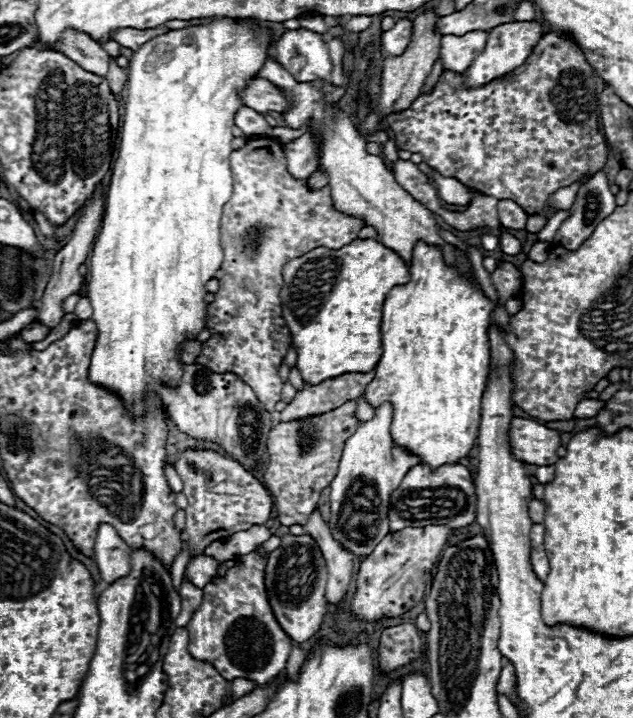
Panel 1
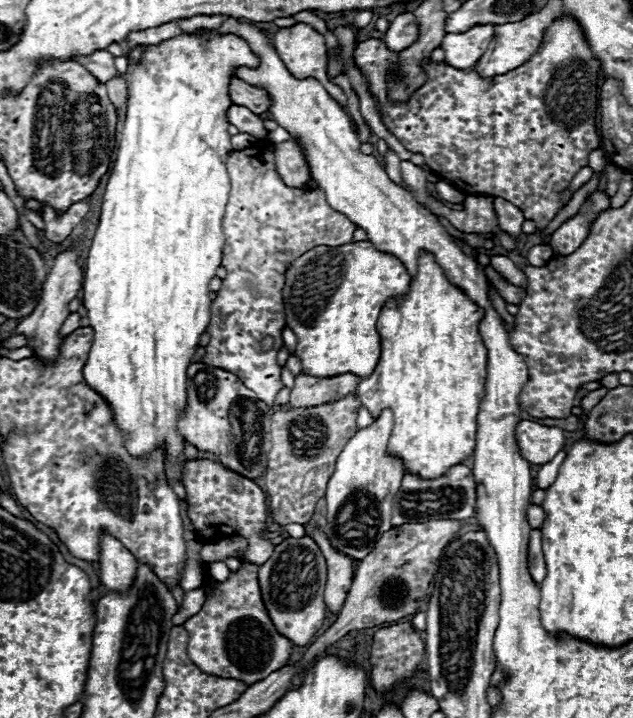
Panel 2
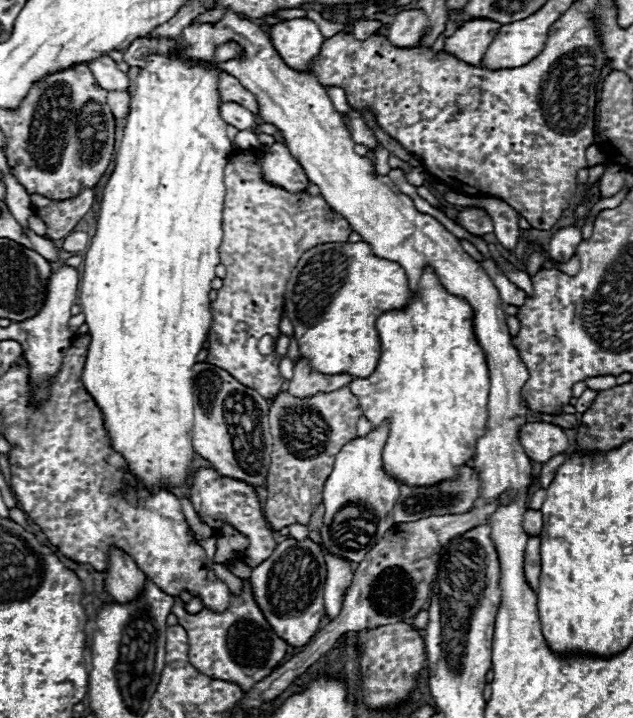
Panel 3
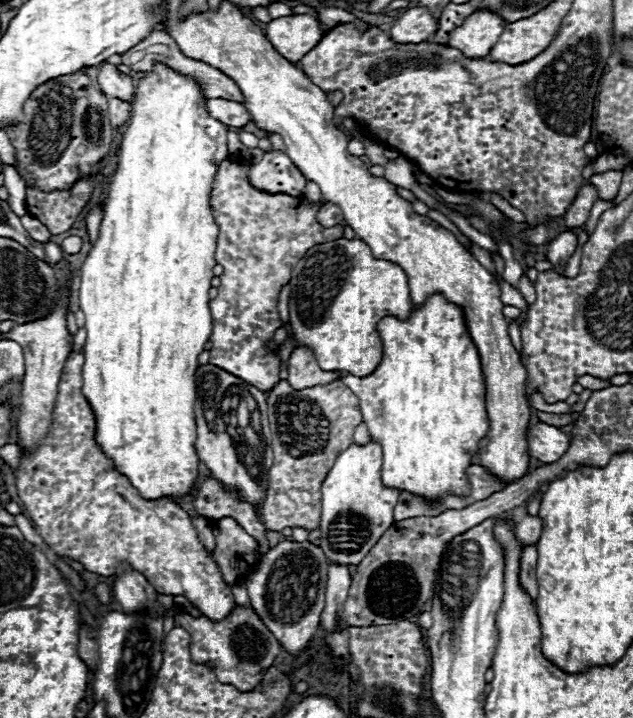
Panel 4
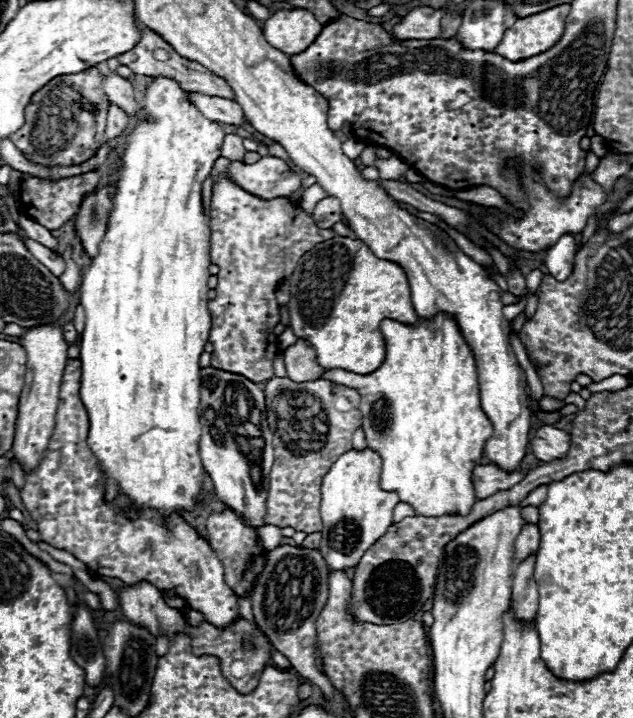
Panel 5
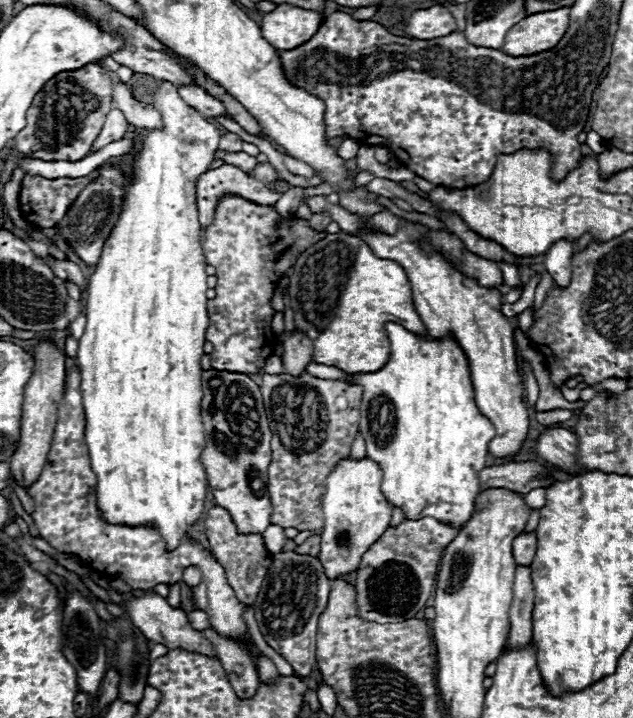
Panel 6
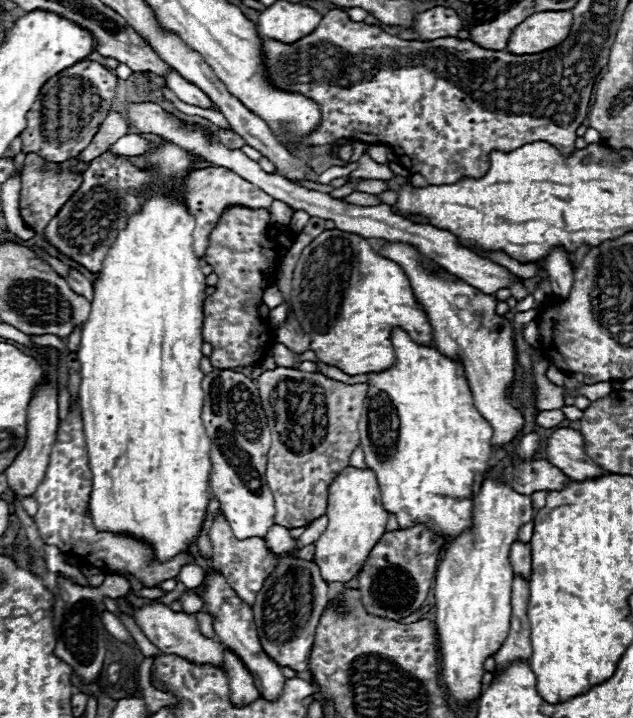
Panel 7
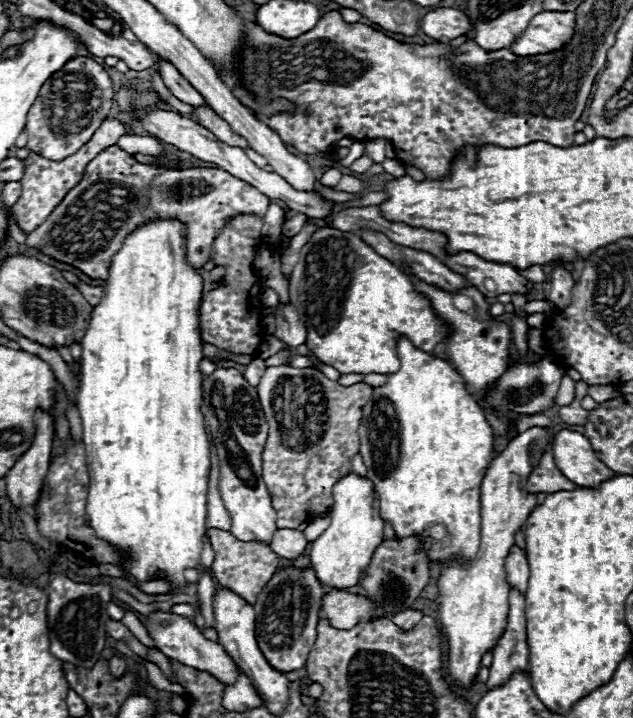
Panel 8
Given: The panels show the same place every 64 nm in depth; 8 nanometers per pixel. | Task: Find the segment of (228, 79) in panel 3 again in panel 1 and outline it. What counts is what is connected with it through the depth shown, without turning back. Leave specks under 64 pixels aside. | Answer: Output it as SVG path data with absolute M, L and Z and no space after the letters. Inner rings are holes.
M258 78L254 80L242 94L242 102L250 108L254 108L256 112L264 114L268 110L274 110L274 112L284 112L288 108L288 100L286 100L286 94L274 86L270 80L264 80L264 78Z

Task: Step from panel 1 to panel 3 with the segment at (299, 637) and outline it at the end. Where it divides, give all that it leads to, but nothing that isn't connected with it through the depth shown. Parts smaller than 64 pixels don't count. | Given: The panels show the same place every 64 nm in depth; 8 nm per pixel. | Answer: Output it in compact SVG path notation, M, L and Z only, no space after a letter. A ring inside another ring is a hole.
M310 538L282 540L268 560L252 568L250 582L254 588L254 598L274 632L290 646L306 646L318 632L324 616L322 590L326 582L326 562L320 544Z

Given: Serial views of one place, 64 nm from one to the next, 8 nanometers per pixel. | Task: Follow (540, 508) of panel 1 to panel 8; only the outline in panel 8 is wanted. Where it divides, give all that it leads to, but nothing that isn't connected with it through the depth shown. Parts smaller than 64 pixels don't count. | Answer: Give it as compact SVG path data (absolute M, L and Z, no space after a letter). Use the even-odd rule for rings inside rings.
M514 546L510 550L510 556L506 558L506 574L508 574L508 584L516 586L520 592L526 592L528 578L530 578L530 566L526 558L526 550Z

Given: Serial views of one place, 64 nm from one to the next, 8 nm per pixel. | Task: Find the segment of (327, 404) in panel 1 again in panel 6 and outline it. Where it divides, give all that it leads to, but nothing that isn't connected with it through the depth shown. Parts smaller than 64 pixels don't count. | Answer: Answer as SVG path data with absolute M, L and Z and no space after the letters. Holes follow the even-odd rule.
M294 332L292 336L284 336L284 370L290 372L292 376L300 376L306 372L306 366L314 360L314 346L312 340L302 334Z

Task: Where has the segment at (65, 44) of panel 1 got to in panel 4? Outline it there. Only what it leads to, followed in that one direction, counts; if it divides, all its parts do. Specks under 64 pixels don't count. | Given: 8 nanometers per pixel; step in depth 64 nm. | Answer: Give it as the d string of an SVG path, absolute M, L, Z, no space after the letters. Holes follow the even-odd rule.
M102 62L102 66L98 68L98 86L102 88L102 92L106 96L116 96L116 98L128 100L128 102L132 102L132 98L134 98L132 78L122 74L118 70L118 66L114 66L110 62Z

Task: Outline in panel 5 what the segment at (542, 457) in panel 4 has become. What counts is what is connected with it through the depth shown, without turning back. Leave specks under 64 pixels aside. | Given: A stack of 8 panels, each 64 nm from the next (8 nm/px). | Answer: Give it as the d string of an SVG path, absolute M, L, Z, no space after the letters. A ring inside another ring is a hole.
M540 426L530 440L532 454L542 462L560 460L570 450L570 436L564 430L558 430L554 426Z

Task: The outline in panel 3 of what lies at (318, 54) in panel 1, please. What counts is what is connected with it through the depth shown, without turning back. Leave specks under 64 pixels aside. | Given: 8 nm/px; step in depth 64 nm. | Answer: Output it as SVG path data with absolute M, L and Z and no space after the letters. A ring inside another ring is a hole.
M296 18L274 24L270 28L270 40L292 70L310 74L310 62L320 54L326 38L312 20ZM328 86L326 92L328 92L328 96L330 96L330 100L332 100L332 104L334 104L334 108L336 108L338 112L348 112L348 110L350 110L350 108L348 108L348 100L346 100L346 92L344 92L342 88L338 88L338 86Z

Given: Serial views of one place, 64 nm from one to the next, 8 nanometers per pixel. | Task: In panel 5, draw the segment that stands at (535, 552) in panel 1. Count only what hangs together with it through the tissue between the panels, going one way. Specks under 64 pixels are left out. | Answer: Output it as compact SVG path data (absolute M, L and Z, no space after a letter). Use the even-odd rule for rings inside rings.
M528 556L514 568L514 612L522 620L532 620L538 610L538 584L534 582L536 556Z

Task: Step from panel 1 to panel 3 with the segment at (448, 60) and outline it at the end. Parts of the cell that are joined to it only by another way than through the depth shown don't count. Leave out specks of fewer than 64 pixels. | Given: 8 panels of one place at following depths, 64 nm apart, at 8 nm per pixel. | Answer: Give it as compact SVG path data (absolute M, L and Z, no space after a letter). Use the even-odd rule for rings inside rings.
M470 20L444 40L444 50L454 58L476 66L484 58L500 26L502 24L492 20Z

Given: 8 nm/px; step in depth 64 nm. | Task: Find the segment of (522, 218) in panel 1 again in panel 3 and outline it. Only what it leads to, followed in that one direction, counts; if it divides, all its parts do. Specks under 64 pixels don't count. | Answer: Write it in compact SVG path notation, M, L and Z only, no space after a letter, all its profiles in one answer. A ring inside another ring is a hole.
M447 192L444 194L444 199L450 204L456 204L456 206L482 206L492 216L494 234L496 234L498 242L510 250L518 244L518 240L520 240L520 226L518 226L520 214L514 208L510 208L504 200L498 200L492 196L482 196L482 198L472 196L470 198L465 194L456 194L455 192Z

